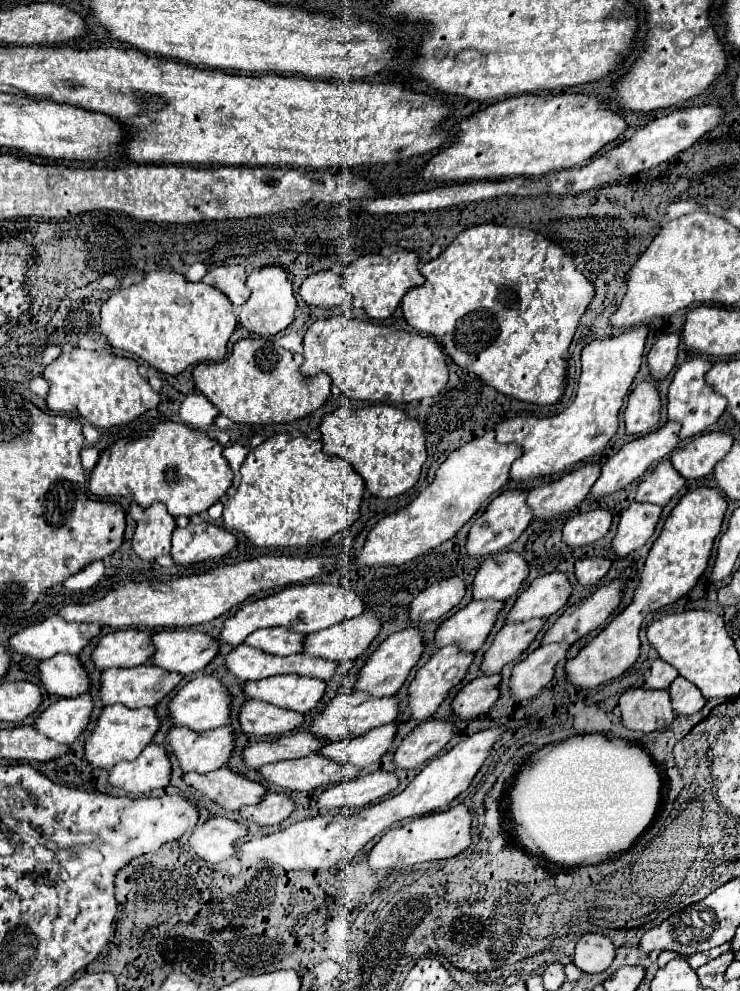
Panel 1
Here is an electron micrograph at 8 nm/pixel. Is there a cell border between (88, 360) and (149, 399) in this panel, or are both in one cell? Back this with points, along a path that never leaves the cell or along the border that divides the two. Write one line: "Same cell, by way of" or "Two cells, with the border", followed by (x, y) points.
Same cell, by way of (104, 374), (124, 365)

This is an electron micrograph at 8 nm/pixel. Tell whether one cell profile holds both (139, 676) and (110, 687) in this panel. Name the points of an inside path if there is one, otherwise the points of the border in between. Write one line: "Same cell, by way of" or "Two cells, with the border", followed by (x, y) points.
Same cell, by way of (122, 678)

